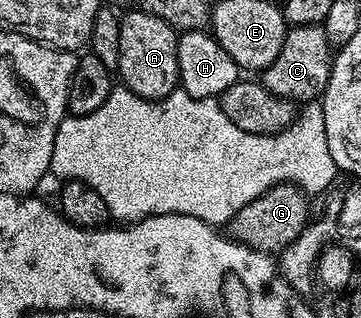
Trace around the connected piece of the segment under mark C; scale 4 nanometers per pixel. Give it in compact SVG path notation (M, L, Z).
M322 24L288 27L281 52L272 64L261 72L261 83L273 94L296 102L315 102L322 97L329 82L333 48Z

